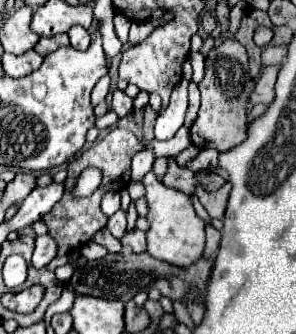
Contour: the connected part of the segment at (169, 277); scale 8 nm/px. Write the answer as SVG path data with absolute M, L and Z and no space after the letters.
M125 249L121 253L107 253L99 261L93 261L93 263L87 263L83 267L77 267L73 277L71 277L71 285L75 287L75 293L103 297L103 299L119 299L123 303L133 299L139 291L149 291L149 289L159 289L165 297L181 301L185 297L185 293L191 291L193 285L197 285L201 289L201 293L203 293L205 281L209 279L211 263L213 263L211 259L209 261L199 259L189 269L179 269L179 267L169 265L165 261L153 259L147 253L135 253L135 251Z

